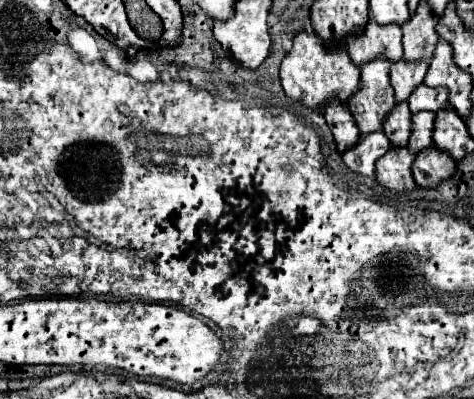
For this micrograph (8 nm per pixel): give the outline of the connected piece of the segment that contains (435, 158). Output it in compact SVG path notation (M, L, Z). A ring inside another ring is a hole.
M431 146L417 154L411 170L419 186L435 188L435 184L441 184L441 180L449 178L451 172L455 172L455 160L447 152Z

